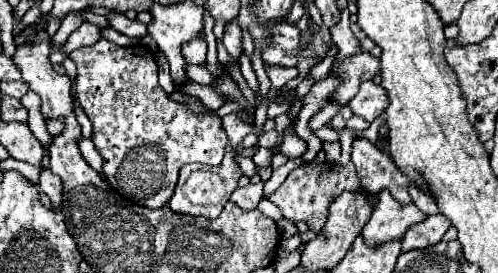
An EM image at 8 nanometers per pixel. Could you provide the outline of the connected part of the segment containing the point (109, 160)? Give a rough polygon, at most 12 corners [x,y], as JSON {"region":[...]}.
{"region":[[146,46],[70,52],[102,174],[132,202],[128,154],[160,150],[168,204],[184,164],[218,166],[218,114],[158,84]]}

